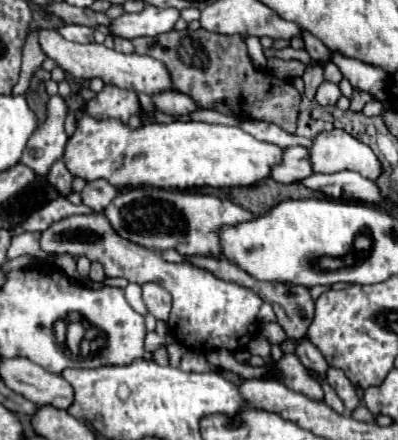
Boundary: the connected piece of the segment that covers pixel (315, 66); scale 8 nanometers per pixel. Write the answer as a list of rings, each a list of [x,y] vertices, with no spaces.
[[[319,61],[307,65],[305,75],[303,75],[303,81],[305,81],[305,97],[313,99],[317,87],[323,83],[323,65]]]

